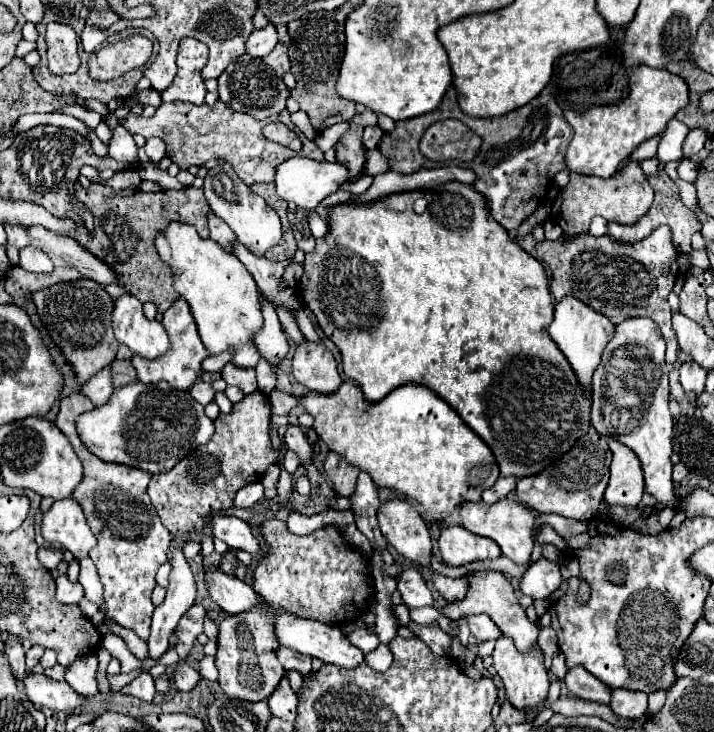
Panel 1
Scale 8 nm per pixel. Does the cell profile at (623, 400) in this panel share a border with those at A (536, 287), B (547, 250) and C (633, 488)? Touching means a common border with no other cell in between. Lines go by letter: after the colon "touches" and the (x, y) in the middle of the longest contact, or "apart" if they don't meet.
A: touches (590, 409)
B: touches (650, 319)
C: touches (636, 457)

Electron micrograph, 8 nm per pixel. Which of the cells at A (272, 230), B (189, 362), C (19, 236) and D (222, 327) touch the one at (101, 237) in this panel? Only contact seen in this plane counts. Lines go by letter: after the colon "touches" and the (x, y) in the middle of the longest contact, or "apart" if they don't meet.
A: touches (206, 199)
B: touches (172, 304)
C: touches (97, 256)
D: touches (164, 260)

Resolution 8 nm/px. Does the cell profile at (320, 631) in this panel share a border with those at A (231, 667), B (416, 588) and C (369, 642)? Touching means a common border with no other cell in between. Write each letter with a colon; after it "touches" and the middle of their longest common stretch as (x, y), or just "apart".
A: touches (273, 628)
B: apart
C: touches (353, 644)

